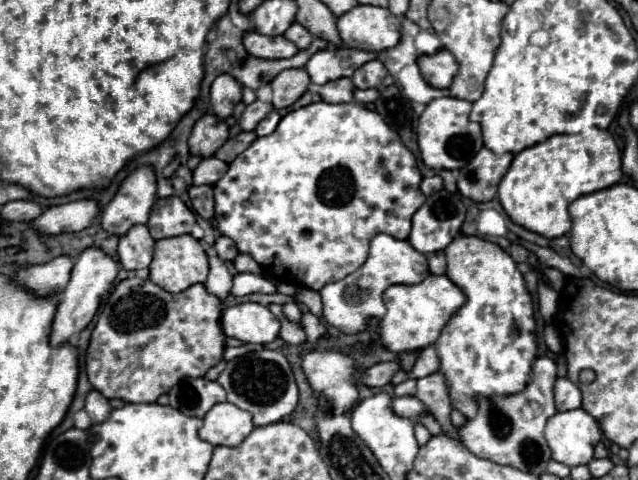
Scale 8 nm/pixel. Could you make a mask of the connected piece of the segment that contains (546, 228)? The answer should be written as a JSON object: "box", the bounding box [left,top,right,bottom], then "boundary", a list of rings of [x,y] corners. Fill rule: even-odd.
{"box":[498,129,622,237],"boundary":[[[588,129],[578,135],[552,135],[514,155],[508,173],[498,187],[498,199],[508,217],[542,237],[562,237],[570,231],[568,205],[580,195],[616,185],[622,179],[622,153],[614,137],[604,129]]]}

